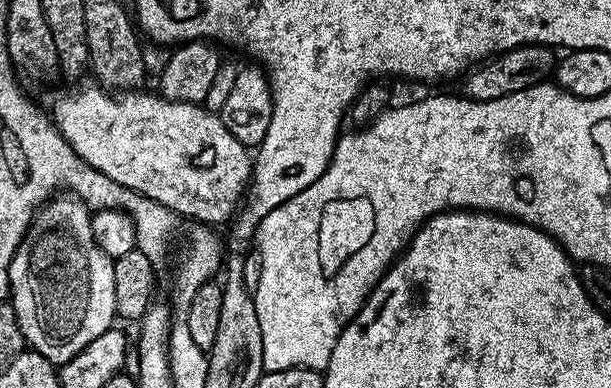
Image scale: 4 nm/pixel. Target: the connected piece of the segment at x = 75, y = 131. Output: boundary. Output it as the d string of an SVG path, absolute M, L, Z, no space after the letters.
M92 85L93 87L81 87L78 91L65 91L53 103L53 111L51 110L51 120L57 132L62 135L71 145L71 149L75 149L75 153L87 166L98 171L103 177L111 177L111 181L118 182L127 189L134 190L135 193L146 195L151 201L159 201L159 205L163 205L168 211L172 211L174 216L181 217L186 215L189 219L198 219L198 224L213 225L209 223L224 224L238 210L239 204L242 202L243 196L246 194L247 188L251 183L251 167L249 171L249 159L251 163L250 148L244 147L239 141L235 141L235 137L231 137L231 133L227 133L227 129L223 125L220 114L213 114L207 108L195 103L178 103L169 99L162 98L160 94L144 95L144 90L127 91L124 93L110 93L100 85Z

